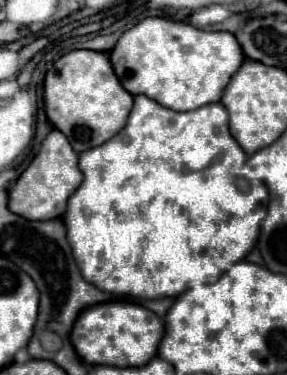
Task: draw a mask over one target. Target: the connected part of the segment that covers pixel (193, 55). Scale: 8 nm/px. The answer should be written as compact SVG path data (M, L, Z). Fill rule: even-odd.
M145 18L135 24L119 38L109 58L121 86L129 94L145 94L161 106L177 112L219 102L231 76L245 60L233 34L203 32L167 18Z

